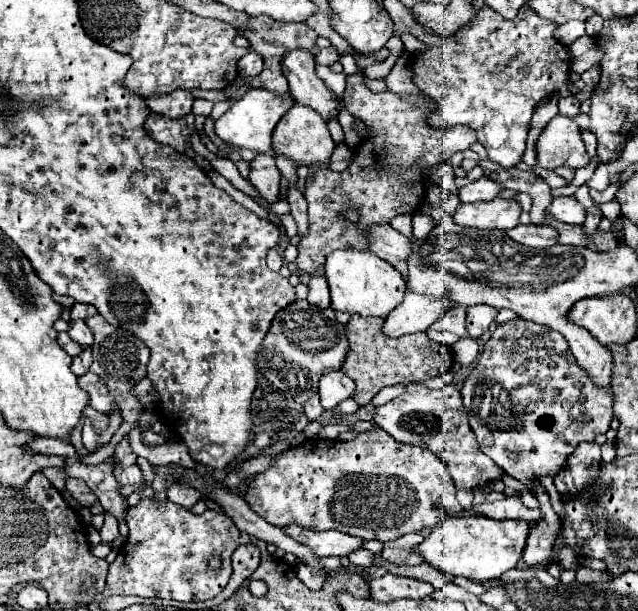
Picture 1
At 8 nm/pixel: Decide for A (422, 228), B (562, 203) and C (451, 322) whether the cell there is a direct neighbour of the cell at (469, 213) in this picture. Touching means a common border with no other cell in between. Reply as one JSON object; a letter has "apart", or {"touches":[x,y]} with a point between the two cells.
{"A":"apart","B":"apart","C":"apart"}

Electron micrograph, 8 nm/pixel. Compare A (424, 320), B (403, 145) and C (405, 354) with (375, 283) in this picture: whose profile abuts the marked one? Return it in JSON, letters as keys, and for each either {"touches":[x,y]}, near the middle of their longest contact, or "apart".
{"A":{"touches":[398,304]},"B":{"touches":[343,248]},"C":{"touches":[369,315]}}

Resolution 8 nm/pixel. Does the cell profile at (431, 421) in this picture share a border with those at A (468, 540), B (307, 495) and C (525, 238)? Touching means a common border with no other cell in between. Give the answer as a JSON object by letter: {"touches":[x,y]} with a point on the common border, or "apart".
{"A":"apart","B":{"touches":[423,448]},"C":"apart"}

